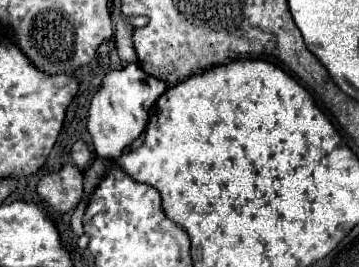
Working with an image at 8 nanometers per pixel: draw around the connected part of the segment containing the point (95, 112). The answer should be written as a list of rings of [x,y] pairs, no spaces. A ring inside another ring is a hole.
[[[129,64],[125,70],[111,70],[103,78],[101,92],[91,100],[87,130],[93,138],[95,152],[101,158],[119,158],[125,148],[145,130],[149,108],[167,90],[167,84],[145,74],[139,64]]]

